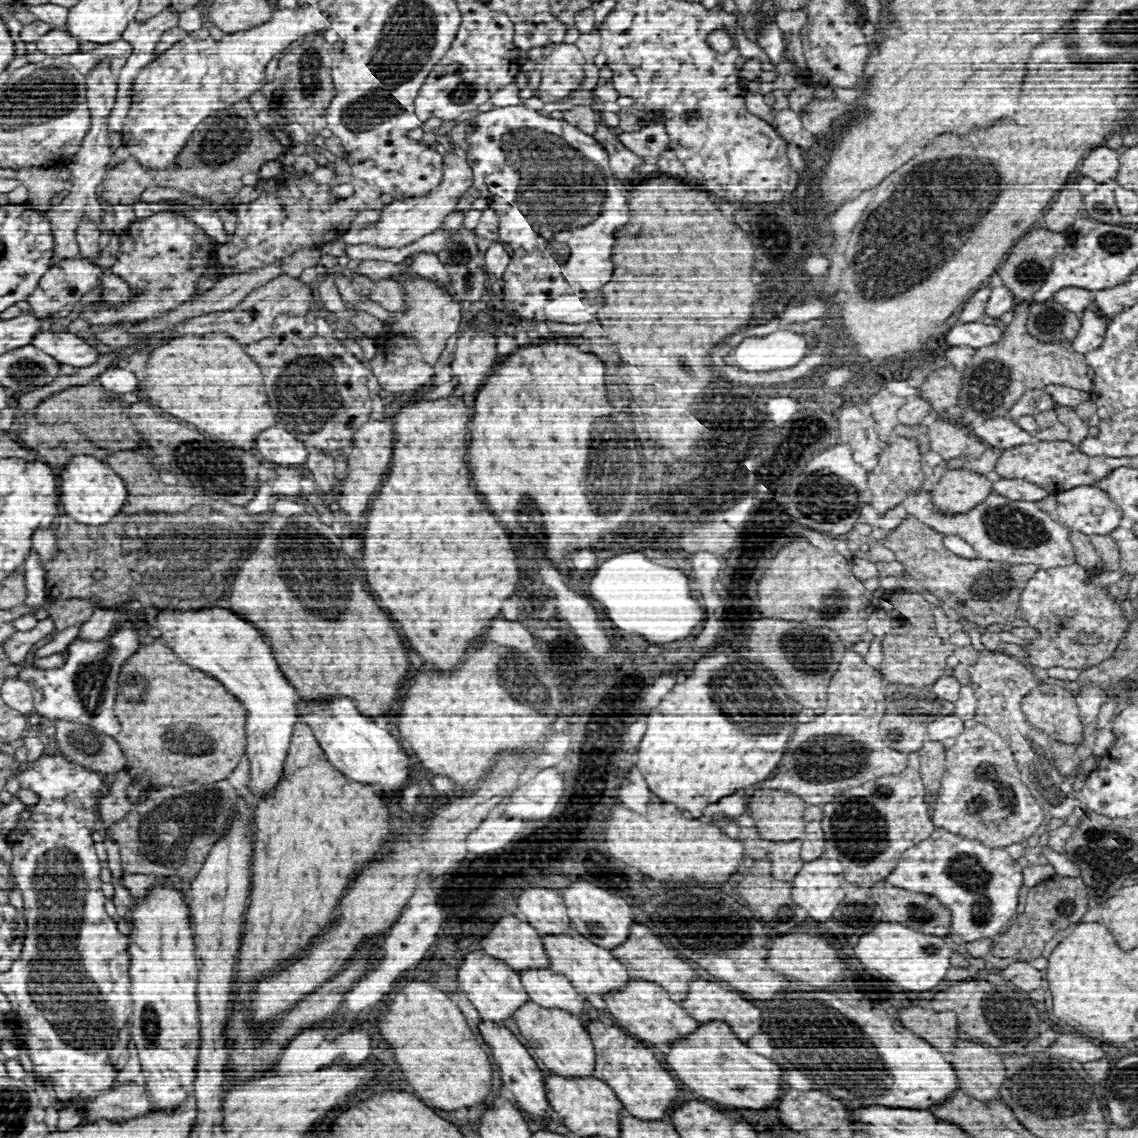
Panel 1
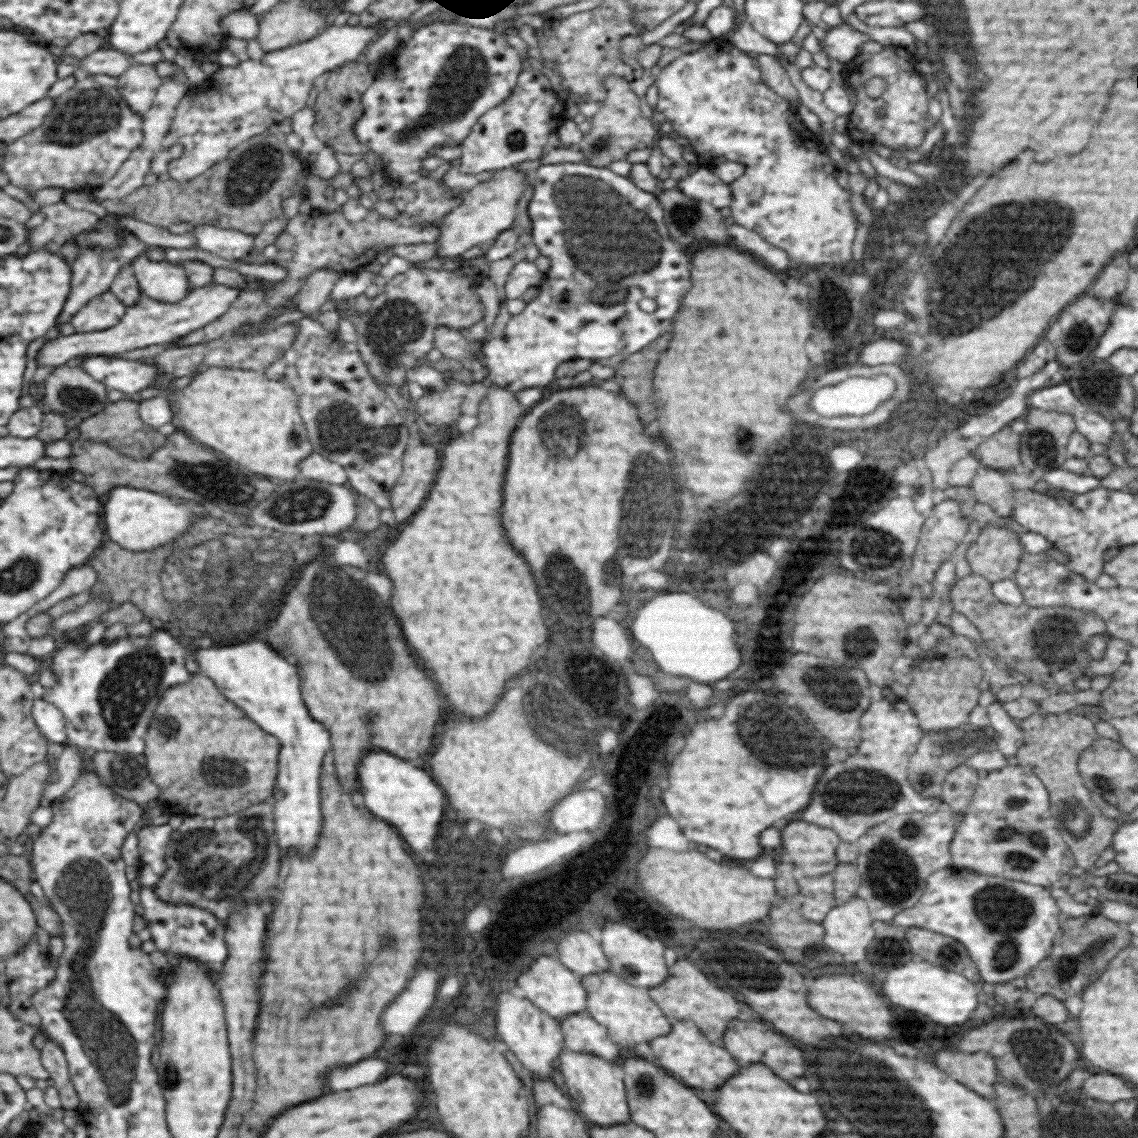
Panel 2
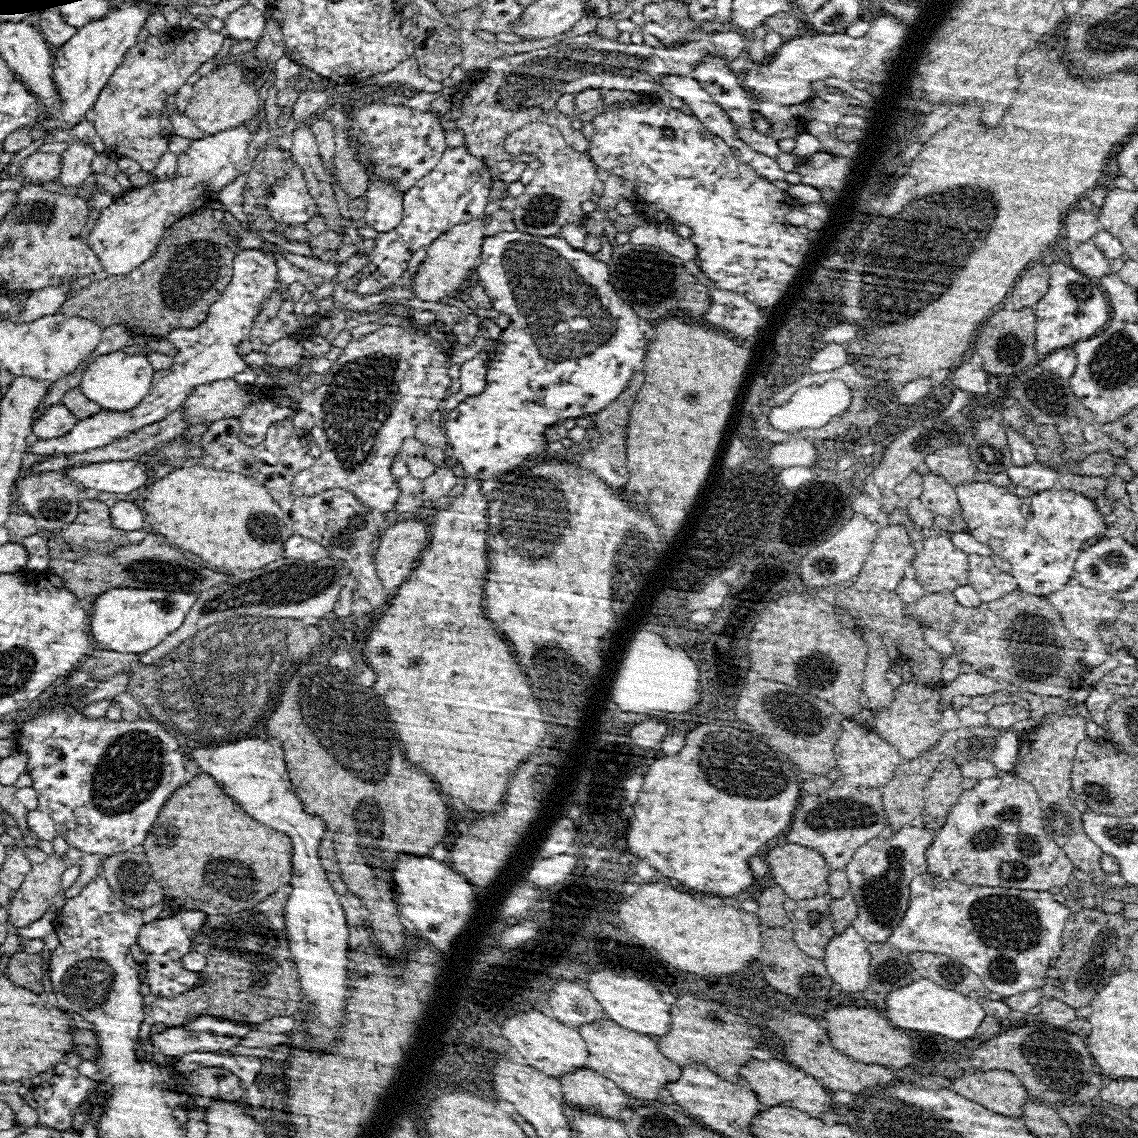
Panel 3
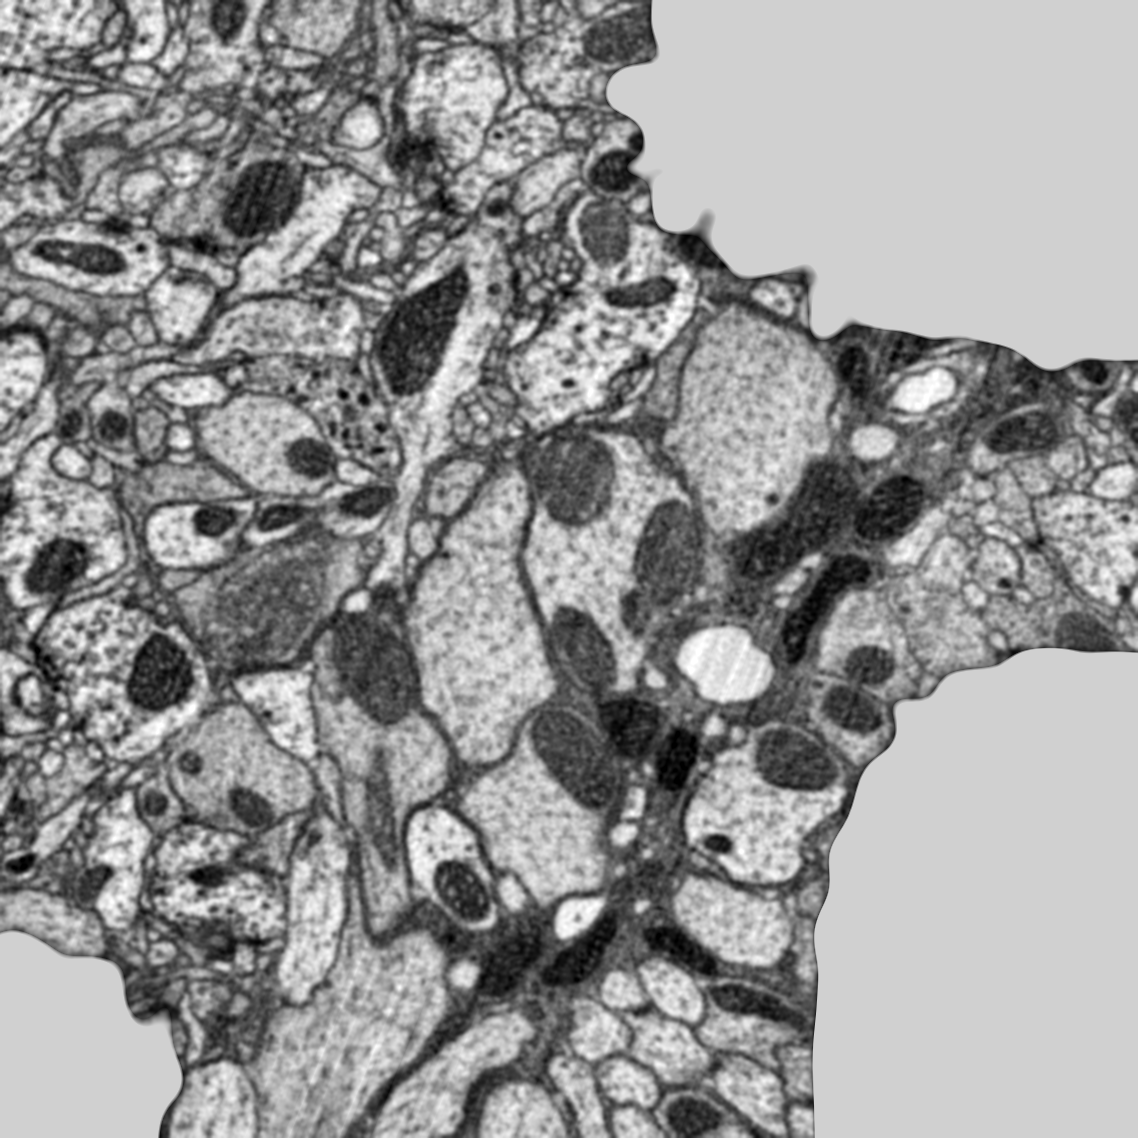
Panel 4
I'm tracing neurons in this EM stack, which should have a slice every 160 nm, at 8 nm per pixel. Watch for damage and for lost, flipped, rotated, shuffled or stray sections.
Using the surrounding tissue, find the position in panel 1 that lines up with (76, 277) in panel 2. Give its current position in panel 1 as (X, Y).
(44, 254)

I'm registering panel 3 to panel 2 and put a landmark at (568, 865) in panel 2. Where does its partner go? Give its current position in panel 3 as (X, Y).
(529, 902)

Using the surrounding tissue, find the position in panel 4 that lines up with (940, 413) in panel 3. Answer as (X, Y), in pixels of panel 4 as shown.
(1016, 416)

